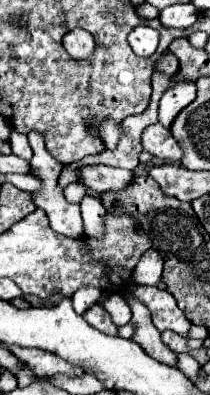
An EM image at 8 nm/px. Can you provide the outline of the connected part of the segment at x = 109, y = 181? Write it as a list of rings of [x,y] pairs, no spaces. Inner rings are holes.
[[[92,165],[92,167],[82,167],[80,177],[82,177],[84,185],[88,185],[90,189],[94,189],[98,193],[106,193],[106,191],[126,189],[134,179],[134,171],[114,169],[114,167],[106,167],[106,165]]]

